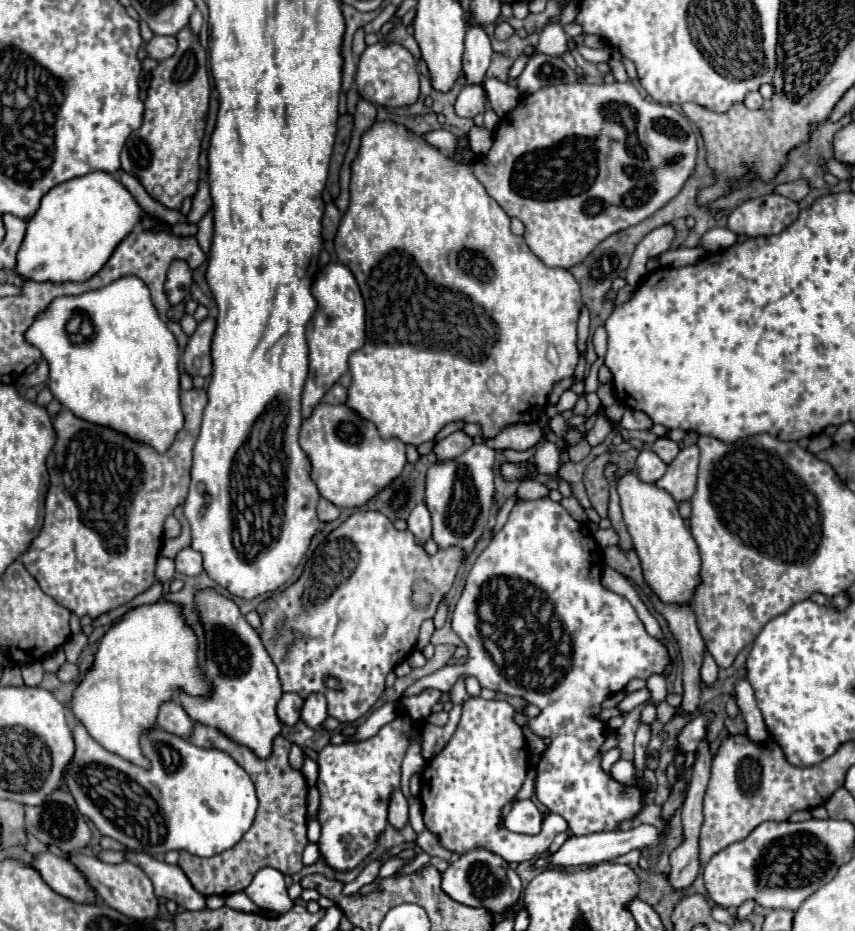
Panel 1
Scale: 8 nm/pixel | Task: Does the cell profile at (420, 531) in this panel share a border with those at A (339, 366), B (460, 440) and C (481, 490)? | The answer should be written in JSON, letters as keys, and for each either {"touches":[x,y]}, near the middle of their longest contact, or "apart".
{"A":"apart","B":"apart","C":{"touches":[431,517]}}

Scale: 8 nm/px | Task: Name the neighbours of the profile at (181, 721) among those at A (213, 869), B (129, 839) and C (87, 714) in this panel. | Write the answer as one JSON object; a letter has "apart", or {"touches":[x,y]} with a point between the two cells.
{"A":{"touches":[192,730]},"B":{"touches":[172,734]},"C":{"touches":[162,707]}}

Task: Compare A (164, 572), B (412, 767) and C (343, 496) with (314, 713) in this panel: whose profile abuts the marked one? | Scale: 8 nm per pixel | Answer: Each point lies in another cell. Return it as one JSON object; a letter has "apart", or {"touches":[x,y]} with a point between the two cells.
{"A":"apart","B":"apart","C":"apart"}

